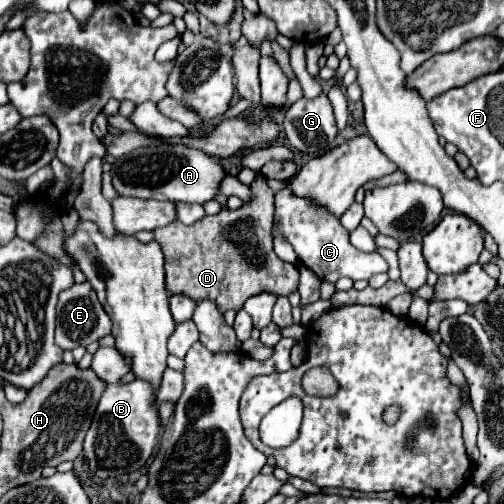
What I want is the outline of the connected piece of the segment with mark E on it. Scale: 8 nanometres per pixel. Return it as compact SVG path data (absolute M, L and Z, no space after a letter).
M88 281L74 283L72 287L64 289L58 297L58 319L56 319L56 345L62 349L74 349L78 345L90 345L98 341L100 337L108 335L112 329L112 321L102 309L96 291Z

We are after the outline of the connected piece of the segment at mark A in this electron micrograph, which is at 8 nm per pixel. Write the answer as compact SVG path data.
M160 145L160 147L140 147L122 155L112 165L114 189L124 197L176 201L176 203L208 203L220 193L220 183L228 175L224 165L200 149L190 149L184 145Z

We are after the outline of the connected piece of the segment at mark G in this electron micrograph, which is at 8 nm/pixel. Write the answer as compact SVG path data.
M326 95L298 99L286 111L284 131L296 151L310 157L326 153L326 143L332 143L338 135L332 105Z

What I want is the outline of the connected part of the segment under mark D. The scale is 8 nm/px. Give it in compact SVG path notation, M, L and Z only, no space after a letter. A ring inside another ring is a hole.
M256 177L256 181L250 185L254 199L248 205L242 205L240 209L222 209L218 215L208 215L200 225L180 225L180 221L174 221L172 225L160 227L154 231L156 241L160 243L164 257L166 257L166 285L170 293L188 293L194 301L212 299L216 301L220 311L236 309L240 311L244 301L256 293L268 291L274 295L290 295L298 289L298 267L292 263L282 261L274 249L272 249L272 219L274 219L274 193L266 187L264 177Z

